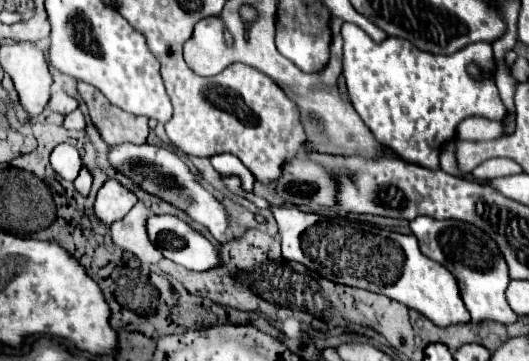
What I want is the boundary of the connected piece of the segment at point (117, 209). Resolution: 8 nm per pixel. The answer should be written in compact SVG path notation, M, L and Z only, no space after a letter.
M108 179L98 191L94 211L100 221L108 221L108 225L112 225L114 221L122 219L136 205L136 201L138 197L128 187L116 179Z

